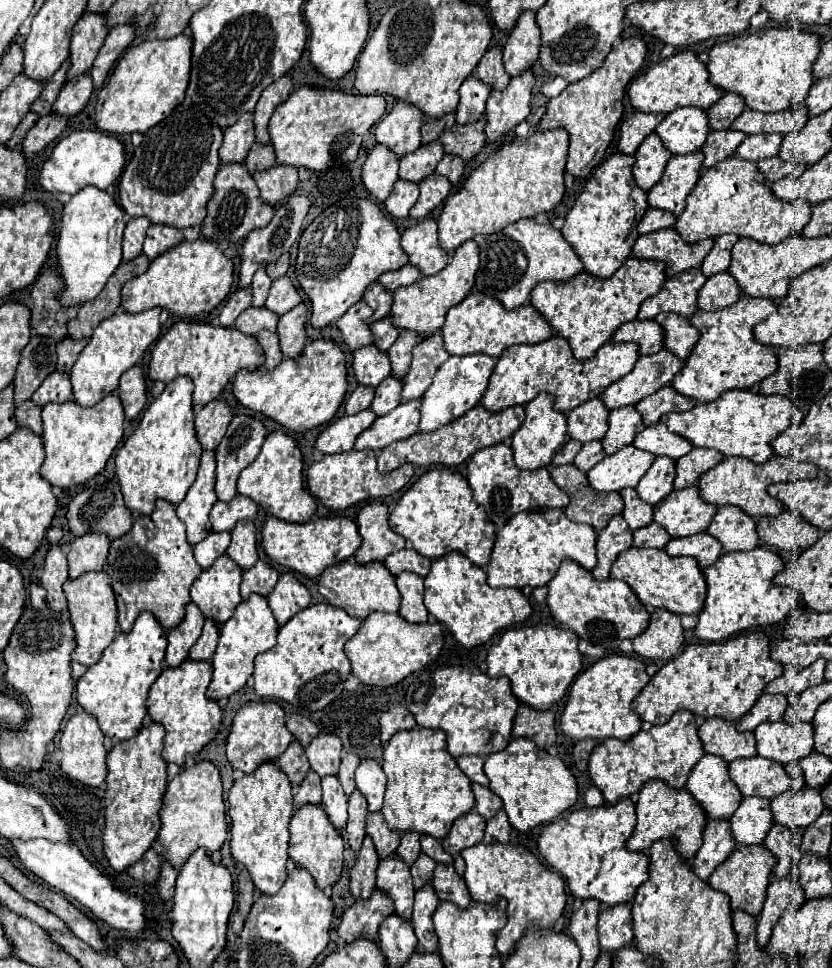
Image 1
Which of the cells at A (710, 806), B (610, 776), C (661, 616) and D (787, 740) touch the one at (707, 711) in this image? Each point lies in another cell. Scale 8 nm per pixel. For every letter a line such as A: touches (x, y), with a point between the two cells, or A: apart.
A: apart
B: touches (678, 711)
C: touches (671, 658)
D: apart

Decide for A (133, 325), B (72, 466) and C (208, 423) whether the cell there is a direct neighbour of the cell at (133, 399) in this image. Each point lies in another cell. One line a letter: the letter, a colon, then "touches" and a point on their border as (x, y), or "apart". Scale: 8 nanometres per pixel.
A: touches (123, 374)
B: touches (122, 405)
C: apart

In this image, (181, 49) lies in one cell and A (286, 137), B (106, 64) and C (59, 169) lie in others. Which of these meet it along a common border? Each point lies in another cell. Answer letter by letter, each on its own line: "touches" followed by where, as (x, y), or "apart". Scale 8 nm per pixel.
A: apart
B: touches (113, 66)
C: touches (107, 132)

